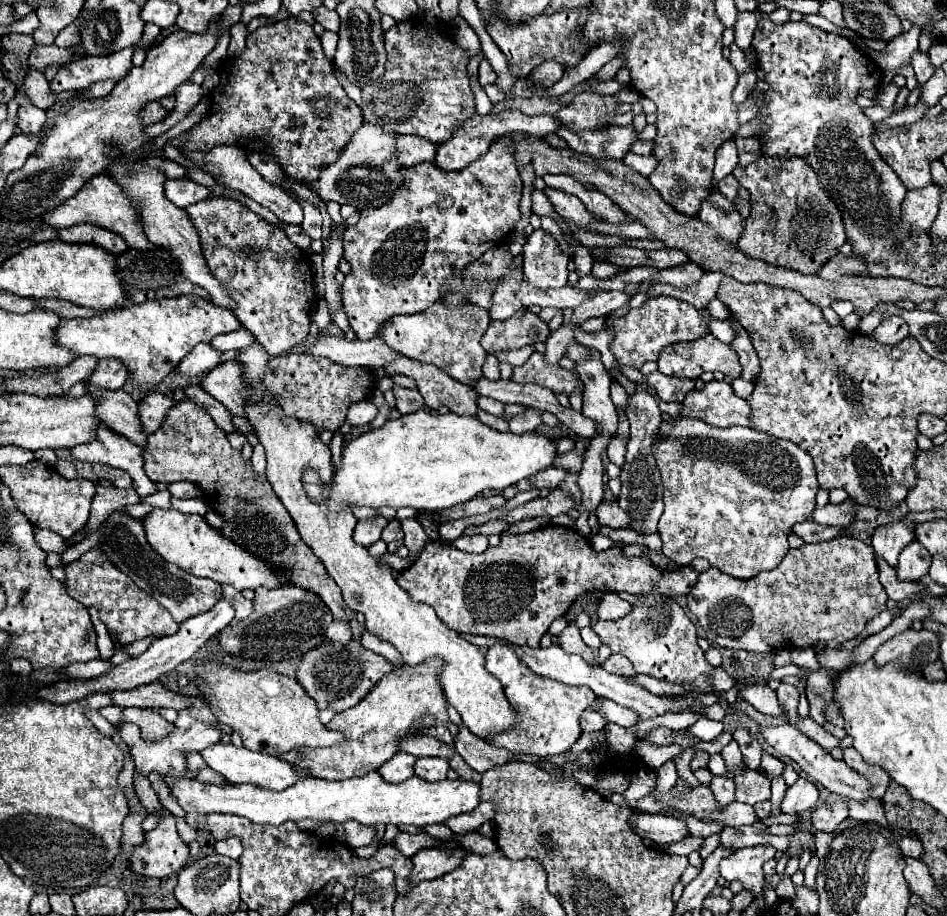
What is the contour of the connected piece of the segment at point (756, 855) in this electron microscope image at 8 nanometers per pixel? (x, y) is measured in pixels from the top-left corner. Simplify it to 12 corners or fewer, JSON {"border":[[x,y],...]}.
{"border":[[769,845],[739,849],[721,859],[719,875],[741,881],[757,899],[763,893],[763,863]]}

